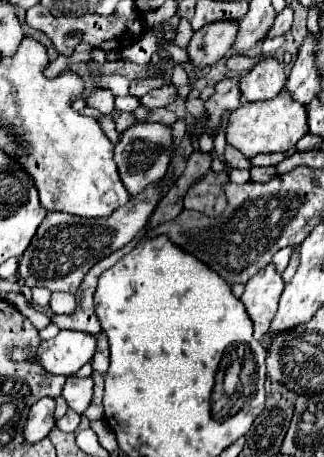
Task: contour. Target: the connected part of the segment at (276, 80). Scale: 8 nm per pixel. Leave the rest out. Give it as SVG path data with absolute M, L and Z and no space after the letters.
M262 60L252 72L240 76L240 92L246 102L260 102L278 96L286 84L286 74L278 60Z

